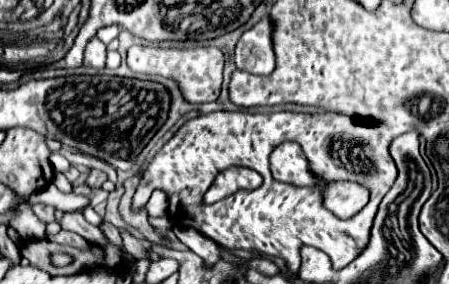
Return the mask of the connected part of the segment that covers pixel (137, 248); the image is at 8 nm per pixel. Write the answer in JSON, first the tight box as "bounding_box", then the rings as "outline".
{"bounding_box":[120,231,148,259],"outline":[[[120,231],[122,233],[122,239],[124,239],[124,249],[126,249],[126,255],[130,255],[132,259],[144,259],[146,253],[148,253],[148,243],[146,241],[140,241],[136,237],[132,237],[128,231]]]}

